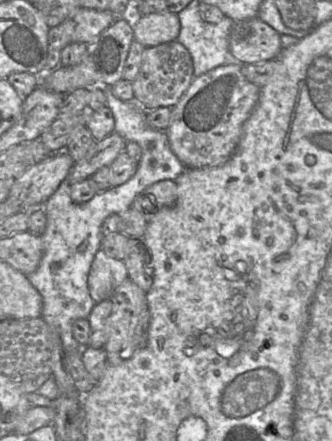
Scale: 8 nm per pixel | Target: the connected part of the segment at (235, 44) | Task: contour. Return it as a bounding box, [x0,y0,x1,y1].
[229,17,282,64]

